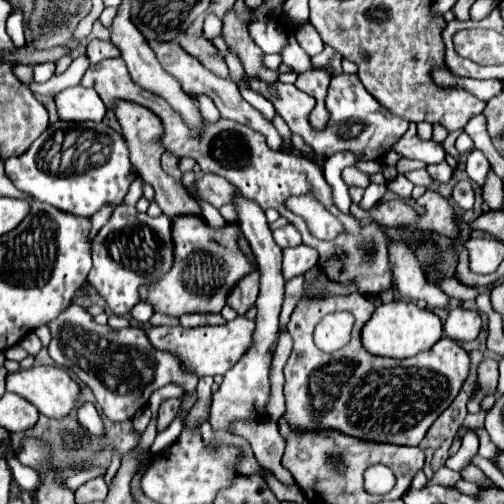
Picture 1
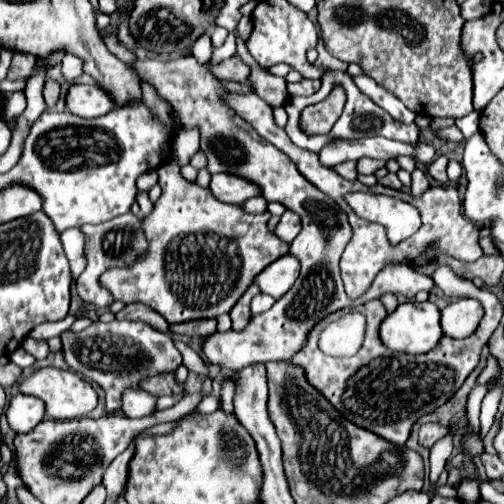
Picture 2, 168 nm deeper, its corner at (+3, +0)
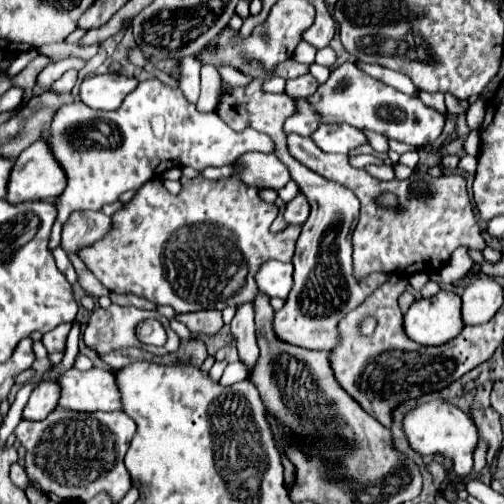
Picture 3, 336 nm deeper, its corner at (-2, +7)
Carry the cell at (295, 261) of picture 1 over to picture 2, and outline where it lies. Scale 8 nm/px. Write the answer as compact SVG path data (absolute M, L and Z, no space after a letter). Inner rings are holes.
M292 254L280 256L280 260L274 260L260 276L256 276L256 284L262 292L270 294L274 300L284 296L284 292L296 282L300 274L300 260L296 260Z

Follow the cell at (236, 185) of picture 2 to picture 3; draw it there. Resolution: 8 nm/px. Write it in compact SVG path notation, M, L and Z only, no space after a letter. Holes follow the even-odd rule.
M247 153L239 159L243 163L243 171L239 173L239 179L243 179L247 185L255 185L259 189L281 189L291 179L289 169L281 163L277 155L265 155L265 153Z

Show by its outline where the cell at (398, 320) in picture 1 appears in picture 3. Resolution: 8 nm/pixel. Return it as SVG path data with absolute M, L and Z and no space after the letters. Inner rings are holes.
M453 291L419 299L405 313L405 333L419 345L443 345L455 339L463 327L461 297Z

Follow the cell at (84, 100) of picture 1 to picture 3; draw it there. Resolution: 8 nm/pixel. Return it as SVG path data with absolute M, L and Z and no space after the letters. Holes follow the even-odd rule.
M119 73L95 75L95 77L89 77L81 83L79 99L91 109L113 111L123 103L123 99L131 91L135 91L137 85L139 85L137 79L125 77Z

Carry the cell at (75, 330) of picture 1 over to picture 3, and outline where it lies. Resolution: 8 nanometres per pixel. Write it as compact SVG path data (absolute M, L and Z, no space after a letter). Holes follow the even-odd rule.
M111 305L111 307L107 307L107 309L97 307L97 309L93 311L93 315L91 315L91 319L89 319L87 329L83 331L83 339L85 339L85 343L87 343L93 351L97 351L97 353L109 353L109 351L115 351L115 349L121 349L121 347L143 347L143 349L147 349L147 351L151 351L151 353L155 353L155 355L165 355L165 353L171 353L173 349L177 349L177 345L179 345L177 333L169 327L169 319L165 319L165 317L159 315L157 311L145 311L145 309L137 309L137 307L119 307L119 305ZM149 317L159 319L159 321L163 323L165 331L167 331L167 343L165 343L163 347L143 345L143 343L139 343L139 339L137 339L137 335L135 335L137 323L139 323L139 321L145 321L145 319L149 319Z

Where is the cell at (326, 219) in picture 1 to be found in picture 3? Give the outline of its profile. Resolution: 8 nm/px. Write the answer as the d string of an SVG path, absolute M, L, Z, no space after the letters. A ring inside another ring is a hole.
M293 133L287 137L287 147L293 159L297 159L301 165L329 181L349 187L359 197L361 213L353 231L353 263L357 279L375 271L409 277L417 271L427 271L433 265L435 271L439 271L447 265L451 253L459 245L479 251L487 247L467 195L465 179L461 175L431 177L429 173L413 173L405 181L379 181L365 169L351 167L347 155L321 153L321 149L317 149L317 145L313 145L313 141L307 137L303 139ZM383 193L393 193L397 197L399 211L385 209L377 203L377 197Z

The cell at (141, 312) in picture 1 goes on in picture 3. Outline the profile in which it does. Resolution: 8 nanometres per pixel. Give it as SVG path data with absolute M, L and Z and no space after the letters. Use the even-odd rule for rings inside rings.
M67 253L67 257L69 257L69 261L73 261L73 267L75 267L75 271L77 271L77 283L81 285L81 289L83 289L87 295L91 295L91 297L97 299L97 297L109 293L109 289L103 287L103 285L95 279L95 275L91 275L91 271L87 269L87 265L85 265L77 255Z

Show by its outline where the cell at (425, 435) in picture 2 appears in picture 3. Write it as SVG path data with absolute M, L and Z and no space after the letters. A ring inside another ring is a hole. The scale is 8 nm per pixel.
M431 399L423 401L407 415L403 417L403 433L413 451L417 451L421 457L427 455L441 455L443 459L449 459L453 463L453 469L459 477L467 479L473 471L473 451L479 439L479 429L475 421L461 411L457 405L445 401L445 399Z

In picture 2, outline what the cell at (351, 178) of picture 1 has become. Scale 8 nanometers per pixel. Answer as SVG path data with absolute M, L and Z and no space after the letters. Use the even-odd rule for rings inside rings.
M360 158L358 160L358 174L374 174L378 168L382 168L386 162L384 160L368 160Z

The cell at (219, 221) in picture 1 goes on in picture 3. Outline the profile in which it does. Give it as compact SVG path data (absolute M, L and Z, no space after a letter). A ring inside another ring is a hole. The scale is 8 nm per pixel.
M205 65L201 69L201 95L197 101L197 109L201 111L215 111L223 95L223 85L221 85L221 75L217 69L211 65Z

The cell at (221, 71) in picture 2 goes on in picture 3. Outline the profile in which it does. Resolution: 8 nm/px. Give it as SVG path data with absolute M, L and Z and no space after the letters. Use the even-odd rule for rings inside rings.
M289 59L289 61L285 61L285 65L277 67L277 75L283 79L295 79L295 77L301 77L305 73L309 73L309 65L297 63L295 59Z

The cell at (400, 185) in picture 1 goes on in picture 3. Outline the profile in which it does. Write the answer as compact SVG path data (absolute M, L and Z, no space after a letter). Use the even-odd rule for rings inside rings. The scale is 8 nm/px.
M367 165L365 171L377 179L393 179L393 169L387 165Z

